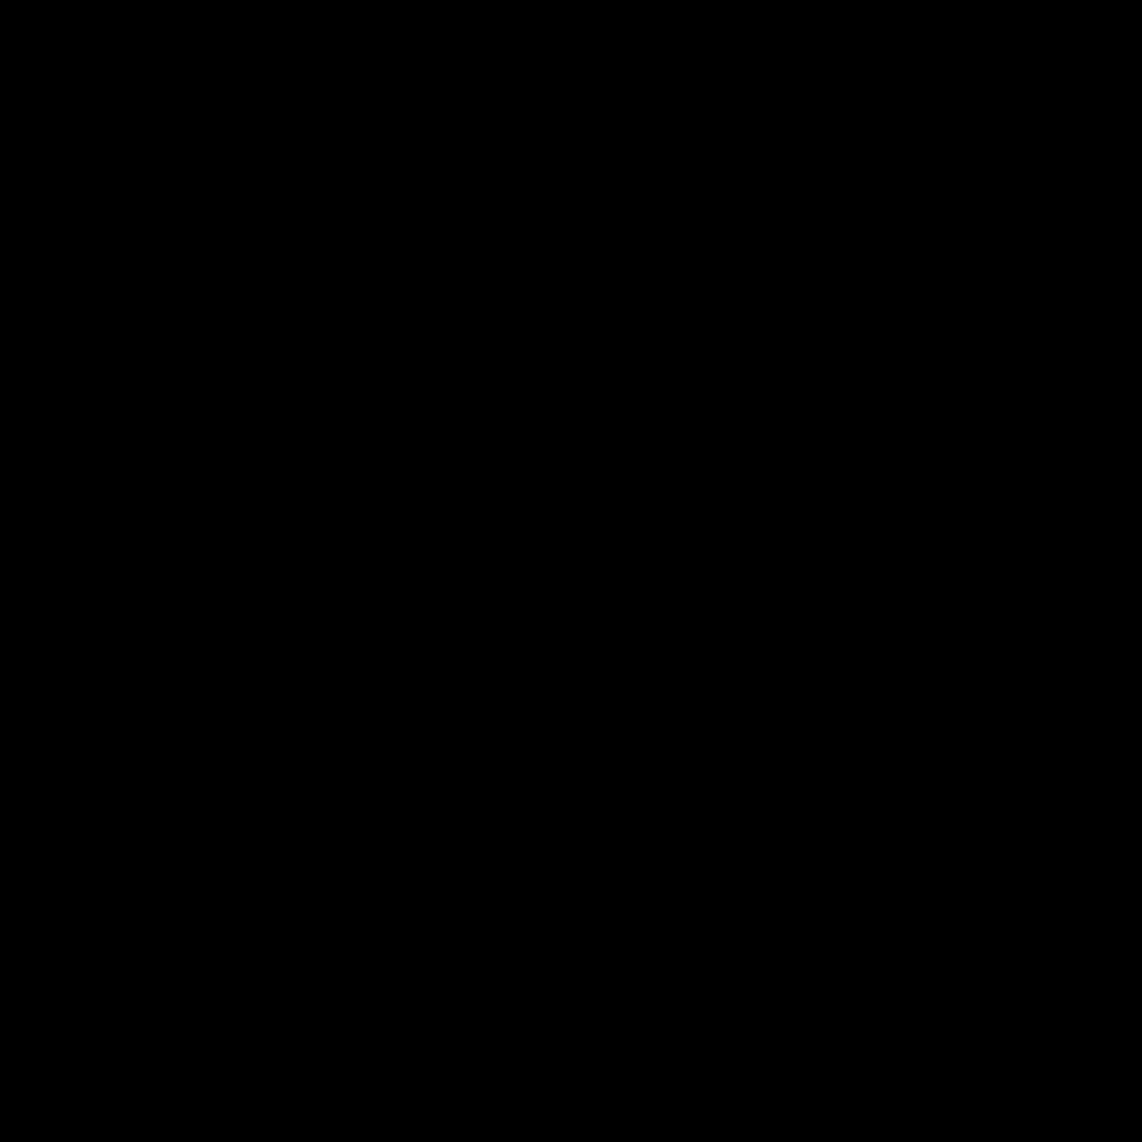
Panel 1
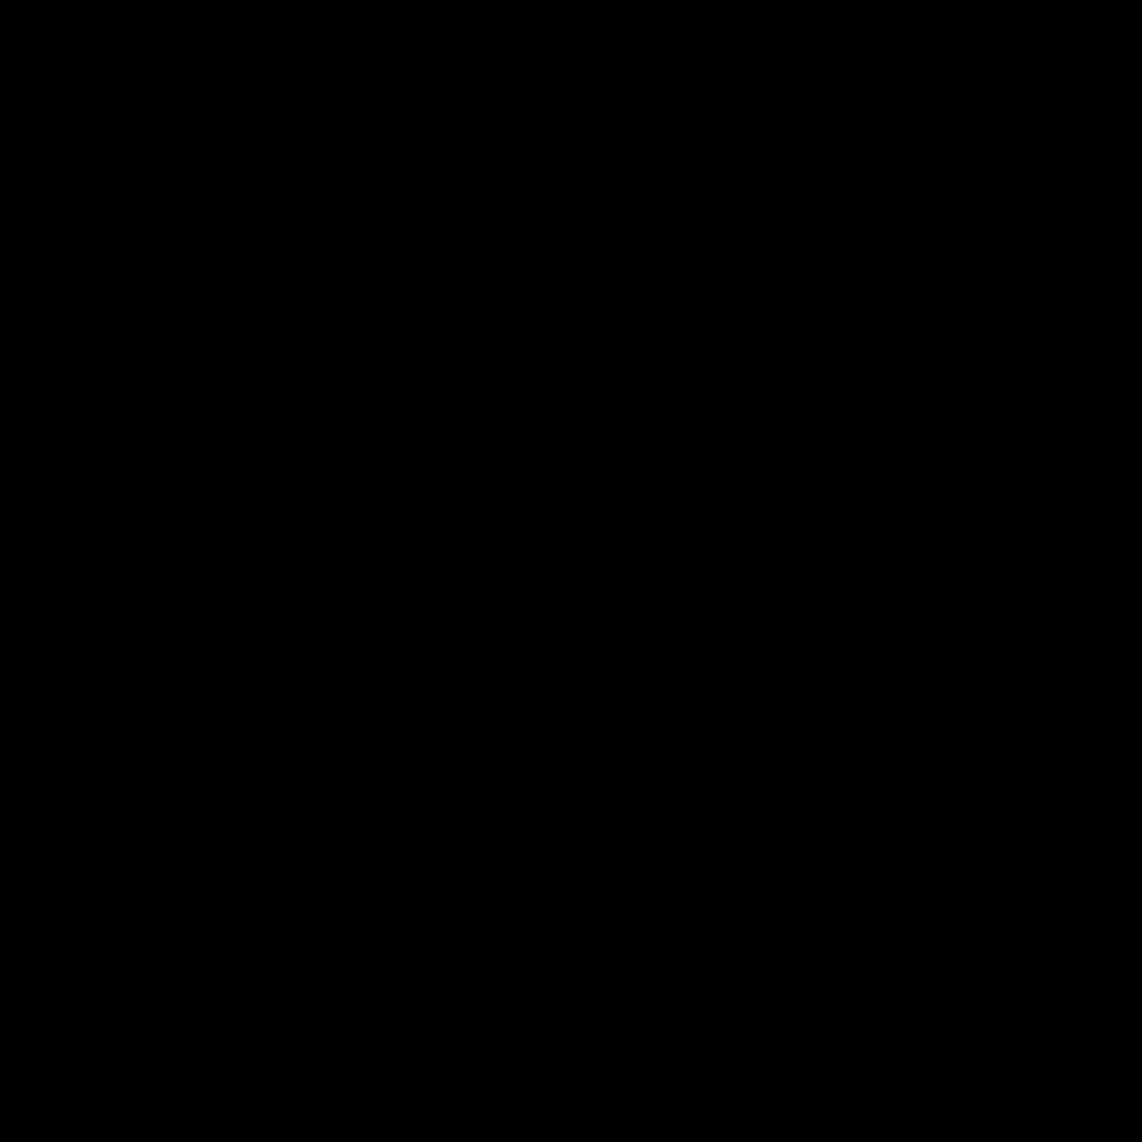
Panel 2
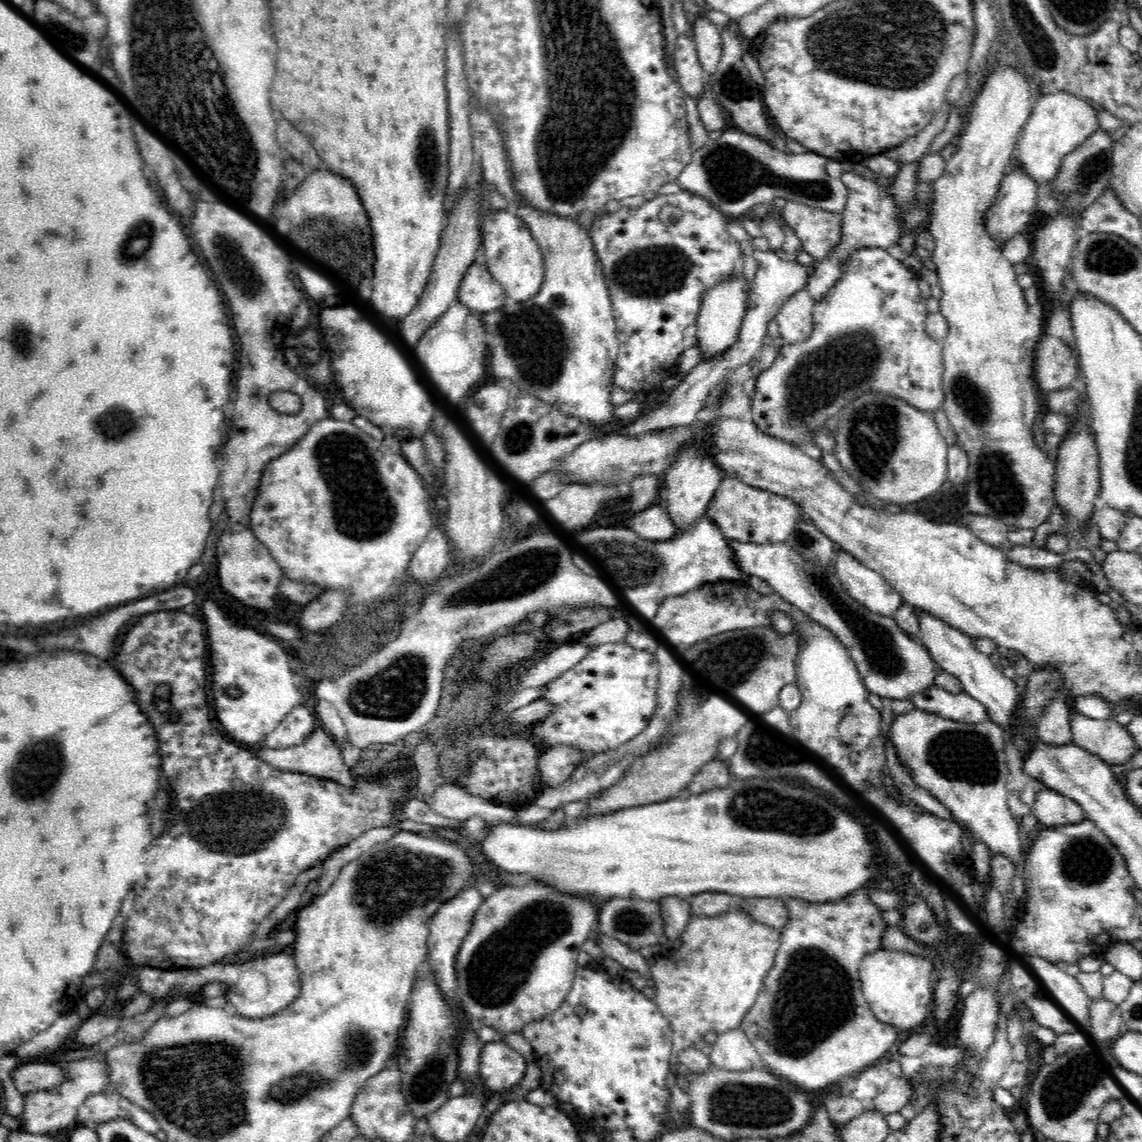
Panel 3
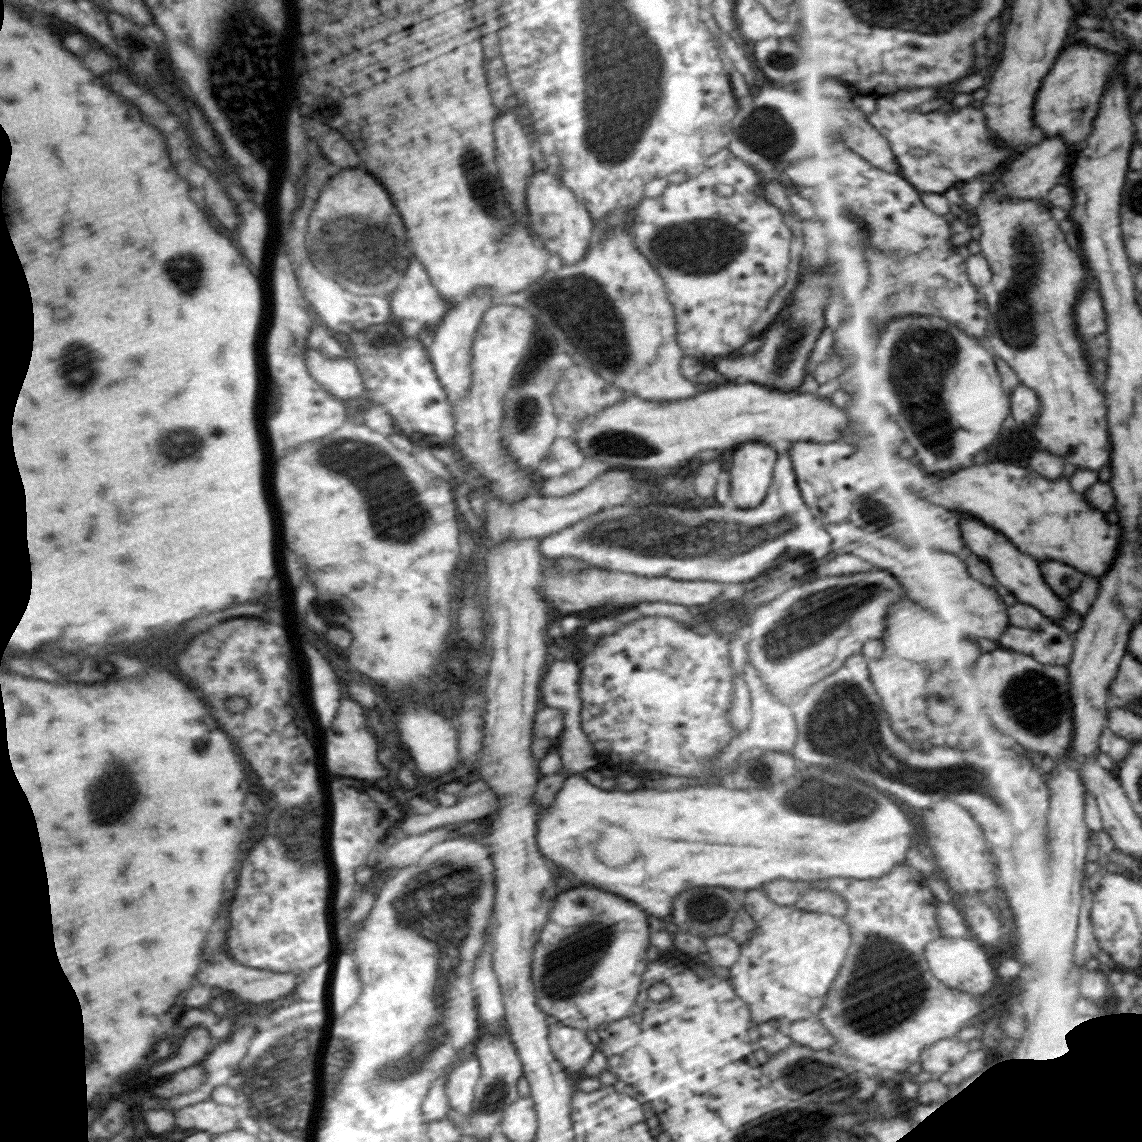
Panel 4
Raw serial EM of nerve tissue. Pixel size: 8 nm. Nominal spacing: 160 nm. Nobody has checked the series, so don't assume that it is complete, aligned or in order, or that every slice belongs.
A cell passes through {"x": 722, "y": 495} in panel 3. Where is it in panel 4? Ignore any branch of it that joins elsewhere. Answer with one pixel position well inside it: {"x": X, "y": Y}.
{"x": 830, "y": 477}

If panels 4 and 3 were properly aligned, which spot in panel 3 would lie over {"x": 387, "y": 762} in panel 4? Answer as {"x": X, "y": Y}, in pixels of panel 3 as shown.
{"x": 340, "y": 764}

